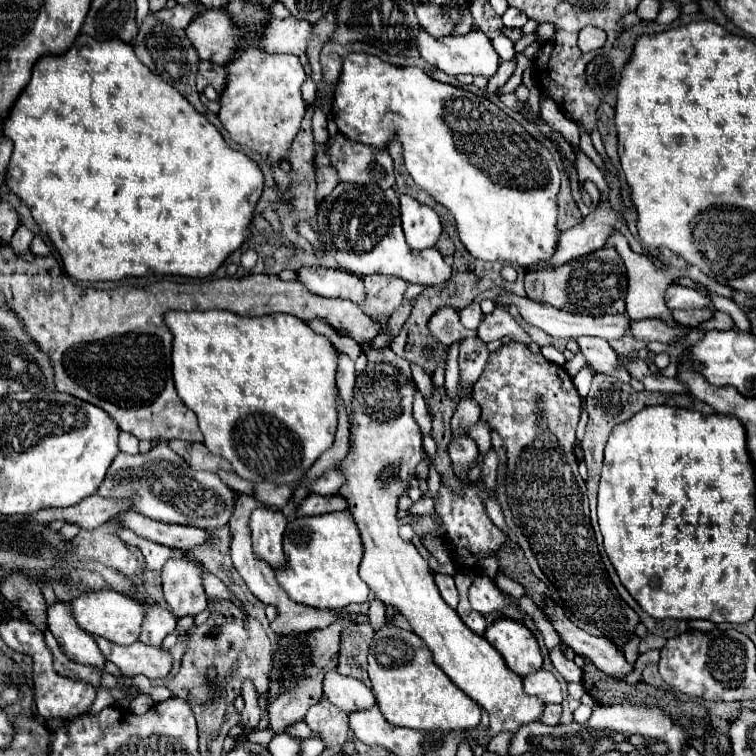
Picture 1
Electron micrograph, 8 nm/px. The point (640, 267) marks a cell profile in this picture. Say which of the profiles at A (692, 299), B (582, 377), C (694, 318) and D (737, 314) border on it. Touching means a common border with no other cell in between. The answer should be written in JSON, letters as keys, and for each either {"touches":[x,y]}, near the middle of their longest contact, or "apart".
{"A":{"touches":[664,300]},"B":"apart","C":{"touches":[679,322]},"D":{"touches":[718,294]}}

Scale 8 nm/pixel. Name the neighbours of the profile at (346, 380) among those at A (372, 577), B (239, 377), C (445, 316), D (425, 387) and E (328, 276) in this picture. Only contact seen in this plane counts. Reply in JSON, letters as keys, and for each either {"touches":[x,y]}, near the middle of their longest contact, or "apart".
{"A":{"touches":[352,395]},"B":{"touches":[336,370]},"C":"apart","D":"apart","E":"apart"}

